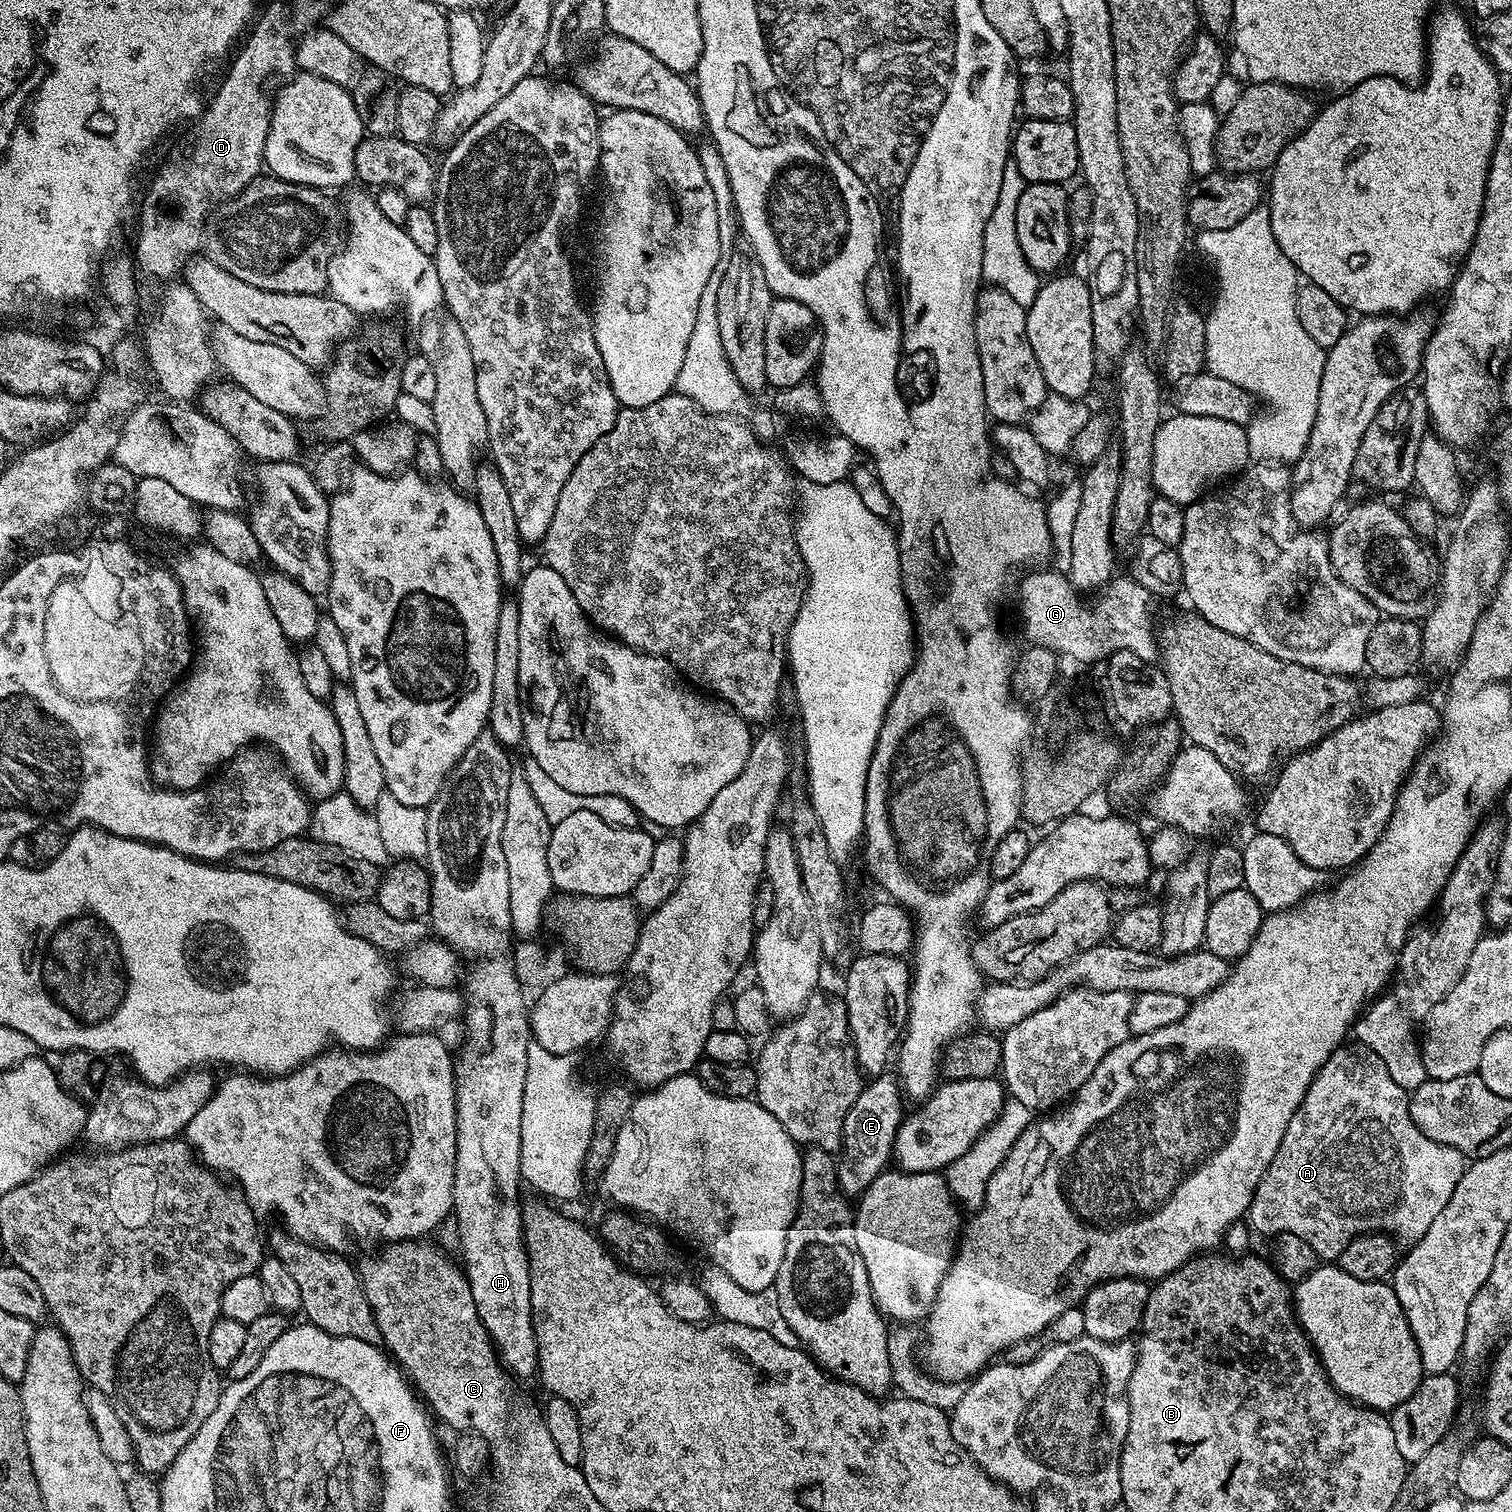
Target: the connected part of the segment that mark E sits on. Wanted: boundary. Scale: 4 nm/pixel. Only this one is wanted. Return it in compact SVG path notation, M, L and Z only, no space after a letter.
M895 1075L873 1076L861 1087L850 1114L846 1114L844 1123L844 1143L838 1153L836 1177L841 1192L849 1198L863 1194L874 1182L874 1178L889 1167L893 1159L892 1147L900 1129L900 1123L906 1115L906 1097L902 1084Z

